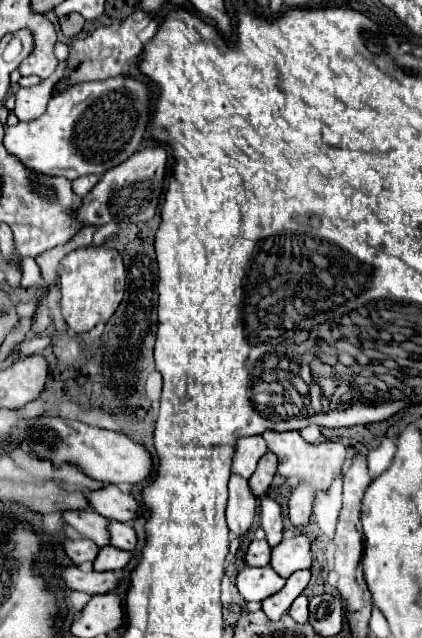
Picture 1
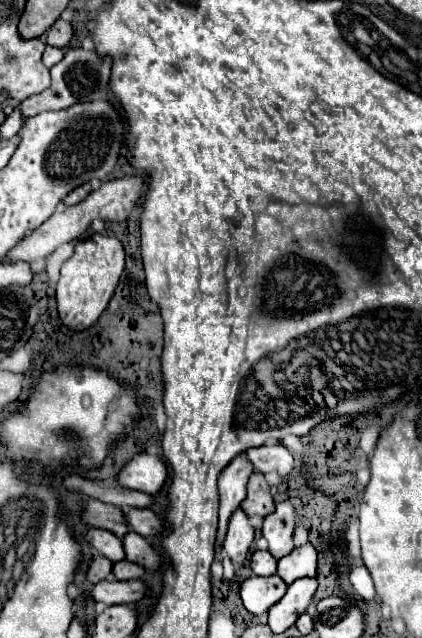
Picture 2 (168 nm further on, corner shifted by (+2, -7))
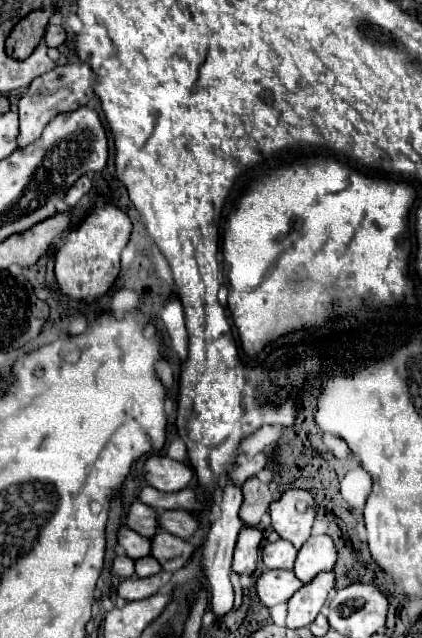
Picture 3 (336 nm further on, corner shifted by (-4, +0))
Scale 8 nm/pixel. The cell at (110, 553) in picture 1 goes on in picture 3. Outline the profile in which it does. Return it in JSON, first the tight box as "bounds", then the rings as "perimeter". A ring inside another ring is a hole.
{"bounds":[135,555,161,577],"perimeter":[[[151,555],[147,557],[141,557],[135,561],[135,575],[137,577],[149,577],[149,575],[155,575],[161,571],[161,565],[157,559],[153,559]]]}

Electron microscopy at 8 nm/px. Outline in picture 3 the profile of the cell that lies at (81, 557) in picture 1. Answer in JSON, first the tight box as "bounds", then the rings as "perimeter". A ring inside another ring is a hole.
{"bounds":[111,555,135,577],"perimeter":[[[117,555],[115,559],[113,559],[113,565],[111,565],[111,569],[113,569],[113,575],[117,575],[117,577],[133,577],[133,573],[135,573],[135,569],[133,569],[133,559],[129,559],[127,555]]]}

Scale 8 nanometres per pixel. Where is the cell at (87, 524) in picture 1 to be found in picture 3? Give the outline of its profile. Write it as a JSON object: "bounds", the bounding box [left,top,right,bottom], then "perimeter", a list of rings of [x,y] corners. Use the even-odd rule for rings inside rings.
{"bounds":[117,527,151,559],"perimeter":[[[121,527],[117,531],[117,541],[123,547],[123,551],[127,553],[127,557],[131,557],[131,559],[141,559],[141,557],[149,555],[151,541],[147,537],[141,537],[139,533],[127,529],[127,527]]]}

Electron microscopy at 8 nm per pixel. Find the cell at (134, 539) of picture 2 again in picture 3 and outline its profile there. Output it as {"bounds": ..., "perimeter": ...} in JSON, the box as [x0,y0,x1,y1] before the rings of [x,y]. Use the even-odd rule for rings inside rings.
{"bounds":[151,529,193,573],"perimeter":[[[159,529],[155,533],[155,537],[151,539],[151,555],[157,557],[157,561],[161,563],[161,567],[169,573],[175,573],[177,569],[181,569],[191,553],[193,553],[193,545],[187,543],[181,537],[175,537],[163,529]]]}

